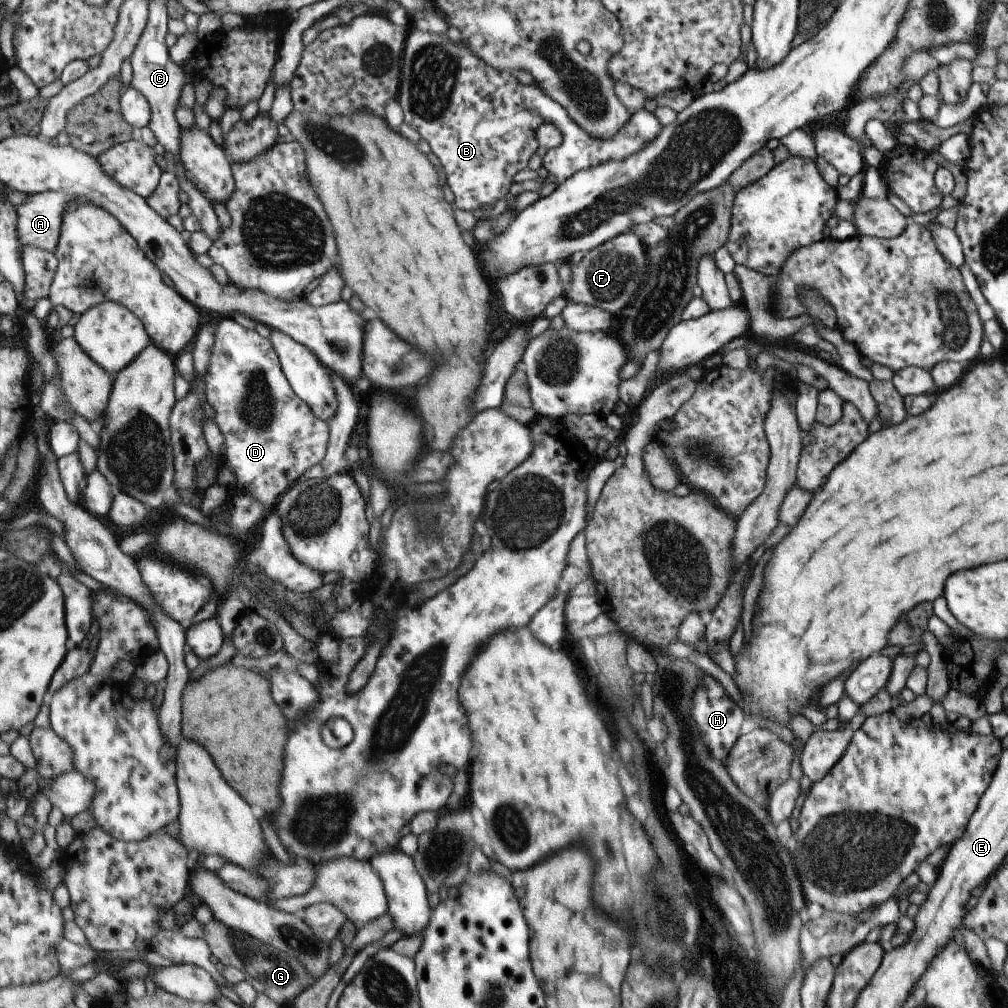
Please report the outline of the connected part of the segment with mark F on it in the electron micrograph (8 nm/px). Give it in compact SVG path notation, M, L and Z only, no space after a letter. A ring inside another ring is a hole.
M631 231L615 236L593 251L588 251L575 265L569 265L571 280L565 297L573 303L595 306L614 314L625 307L642 285L645 275L645 245Z

